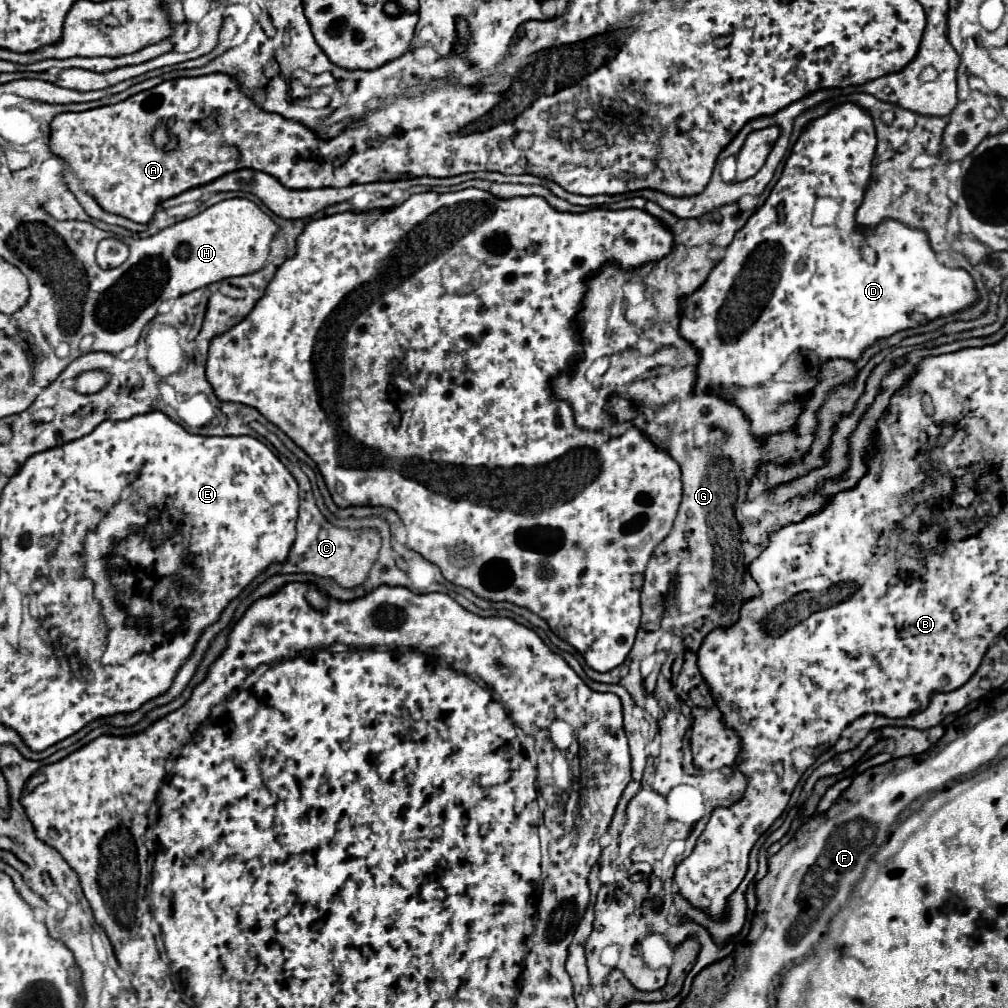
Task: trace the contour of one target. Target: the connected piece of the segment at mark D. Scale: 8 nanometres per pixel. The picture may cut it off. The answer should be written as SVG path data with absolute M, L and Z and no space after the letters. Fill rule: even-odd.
M845 103L845 105L839 105L835 107L831 113L827 113L825 117L819 117L817 121L811 121L807 125L807 129L801 133L801 137L797 139L797 143L793 145L791 149L791 155L789 159L785 161L785 169L783 169L783 175L781 179L775 183L771 195L767 197L767 201L749 217L749 221L745 223L743 229L737 231L733 243L727 247L727 253L725 257L713 267L713 271L709 273L707 281L699 287L699 291L695 291L691 297L685 297L683 299L683 305L681 305L681 323L679 323L679 333L691 341L699 351L701 351L701 363L699 363L699 381L697 381L697 389L715 389L717 393L721 395L731 395L731 399L735 399L735 403L747 413L747 417L751 419L751 431L757 433L757 435L771 435L771 433L777 433L777 431L785 431L789 429L797 415L801 413L801 405L795 401L799 395L807 395L817 379L813 377L813 371L829 357L847 357L851 361L855 361L865 347L869 347L875 339L879 337L889 337L893 335L895 331L901 331L901 329L907 329L907 327L915 327L919 323L927 323L935 317L941 317L941 315L949 315L949 313L955 313L963 307L967 307L969 303L973 303L977 299L977 291L973 287L973 279L967 271L961 271L961 269L949 269L945 265L941 265L933 253L933 249L929 247L929 241L927 241L927 235L923 231L917 231L917 229L911 229L911 227L905 227L897 221L883 221L873 233L857 233L855 231L855 221L853 221L853 215L855 215L855 209L859 207L861 199L863 199L863 193L865 193L865 187L869 183L869 177L871 177L871 161L873 161L873 155L875 155L875 127L873 127L873 119L861 111L861 107L853 105L853 103ZM817 197L833 197L833 199L839 199L839 205L841 205L841 213L837 217L837 223L835 225L829 225L829 227L815 227L811 223L811 211L813 211L813 205L815 205L815 199Z

